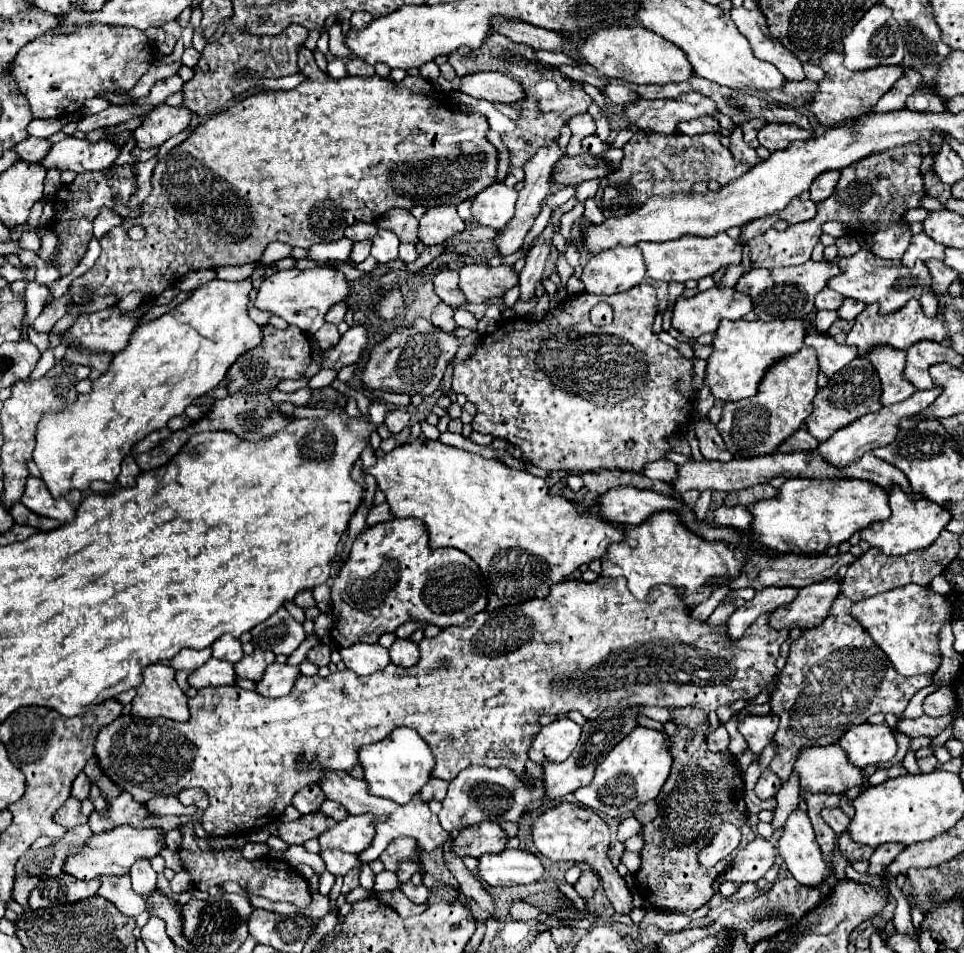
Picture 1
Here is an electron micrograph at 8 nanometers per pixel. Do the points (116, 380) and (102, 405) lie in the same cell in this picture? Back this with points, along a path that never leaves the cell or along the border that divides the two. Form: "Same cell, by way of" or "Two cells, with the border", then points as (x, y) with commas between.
Same cell, by way of (110, 395)

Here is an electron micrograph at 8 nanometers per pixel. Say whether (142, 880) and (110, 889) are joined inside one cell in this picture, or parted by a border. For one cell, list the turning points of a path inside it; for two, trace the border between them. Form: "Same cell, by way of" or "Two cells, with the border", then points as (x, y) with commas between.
Two cells, with the border (129, 874), (132, 881), (133, 889), (142, 898), (145, 899)

